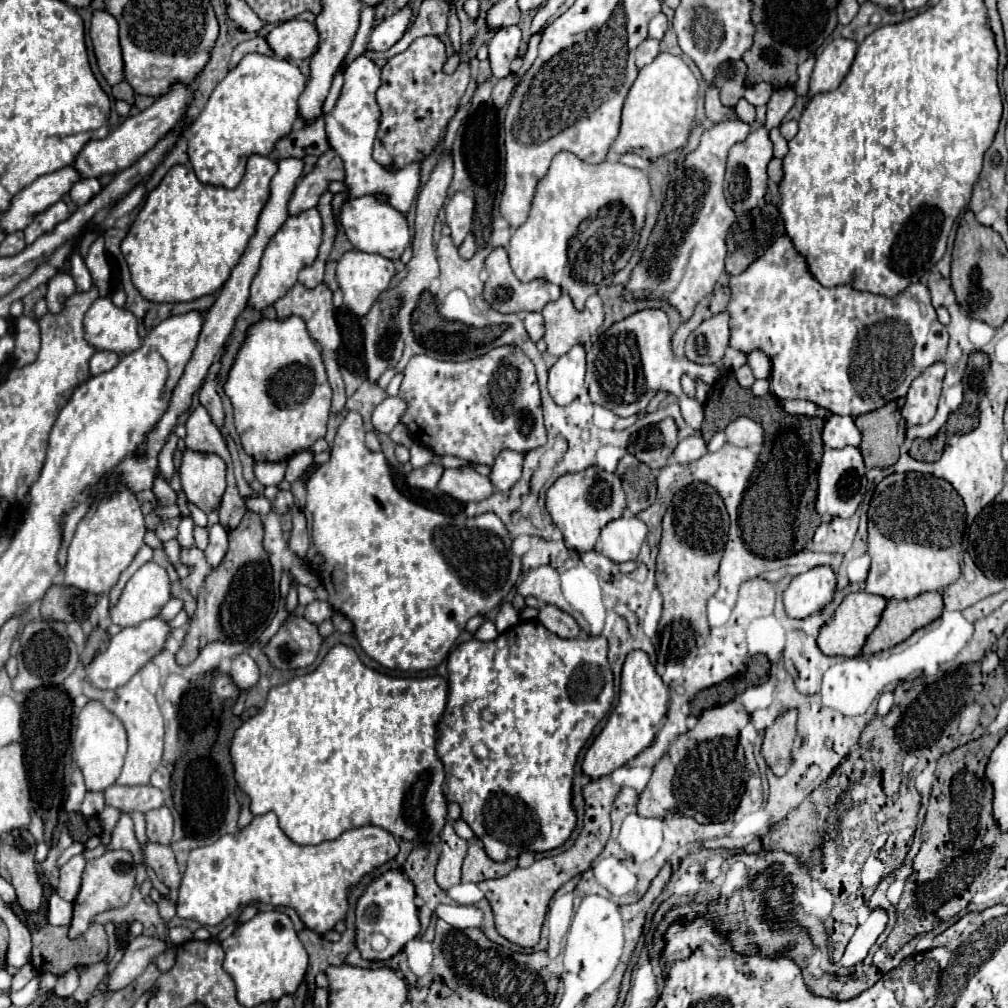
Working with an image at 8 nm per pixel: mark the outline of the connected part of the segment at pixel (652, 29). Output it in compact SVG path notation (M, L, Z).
M658 13L652 21L650 21L650 27L648 27L648 35L654 37L654 39L662 39L664 33L666 33L666 27L668 27L668 19L664 13Z

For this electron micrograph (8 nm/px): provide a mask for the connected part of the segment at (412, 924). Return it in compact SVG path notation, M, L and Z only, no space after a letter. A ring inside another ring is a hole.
M388 871L380 879L368 885L366 893L356 903L356 945L362 953L362 959L388 961L394 955L398 955L410 939L418 935L420 921L418 921L418 907L414 903L414 897L416 897L414 885L402 871ZM376 933L382 933L388 941L388 945L382 951L372 949L372 937Z

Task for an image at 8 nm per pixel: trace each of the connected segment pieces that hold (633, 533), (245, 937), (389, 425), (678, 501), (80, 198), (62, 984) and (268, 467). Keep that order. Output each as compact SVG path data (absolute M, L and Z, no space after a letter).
M620 517L610 521L596 543L596 551L612 559L614 563L632 561L638 557L640 545L648 535L648 527L644 521L636 517Z
M268 911L268 913L258 913L256 917L252 917L250 921L246 921L244 925L240 925L234 931L232 945L226 947L224 969L236 983L238 1001L244 1007L254 1007L254 1005L260 1005L266 1001L278 1001L282 995L292 995L298 989L298 985L302 983L304 973L308 969L308 953L306 953L304 945L300 943L300 939L296 937L290 917L280 911Z
M386 397L372 413L372 425L378 433L390 433L406 411L406 401L400 397Z
M690 483L678 491L662 521L662 541L656 557L658 591L664 599L658 623L658 661L690 661L708 639L706 601L718 589L718 563L728 539L728 513L720 495L706 483Z
M82 179L78 181L72 189L70 189L70 197L76 205L84 205L86 201L90 201L98 191L100 191L100 183L98 179Z
M68 971L66 975L62 975L54 987L54 993L58 997L70 997L74 993L74 989L78 987L78 975L76 971Z
M254 463L254 475L262 485L278 485L284 479L286 463Z

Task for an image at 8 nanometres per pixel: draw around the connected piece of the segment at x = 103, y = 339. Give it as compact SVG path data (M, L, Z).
M98 297L84 315L84 337L96 351L132 353L142 345L136 329L138 319L134 319L134 313L116 307L110 297Z

